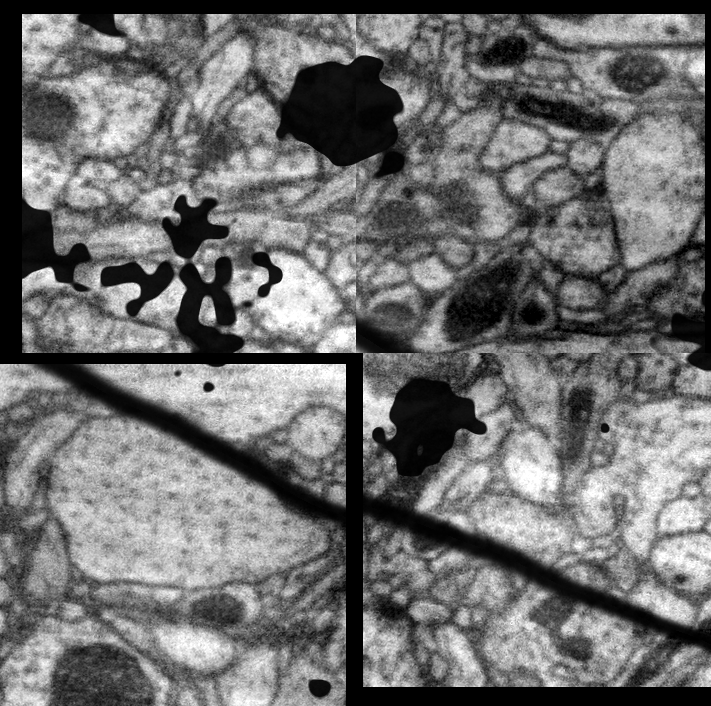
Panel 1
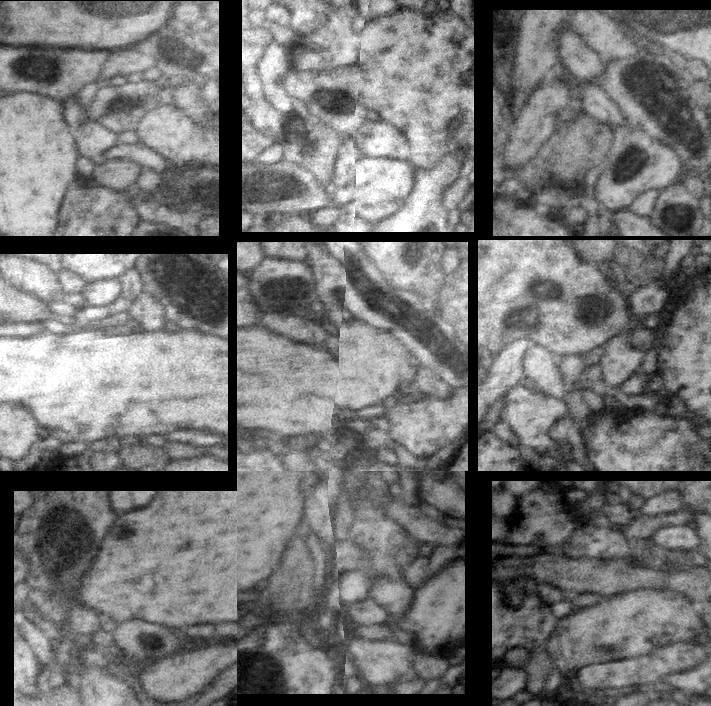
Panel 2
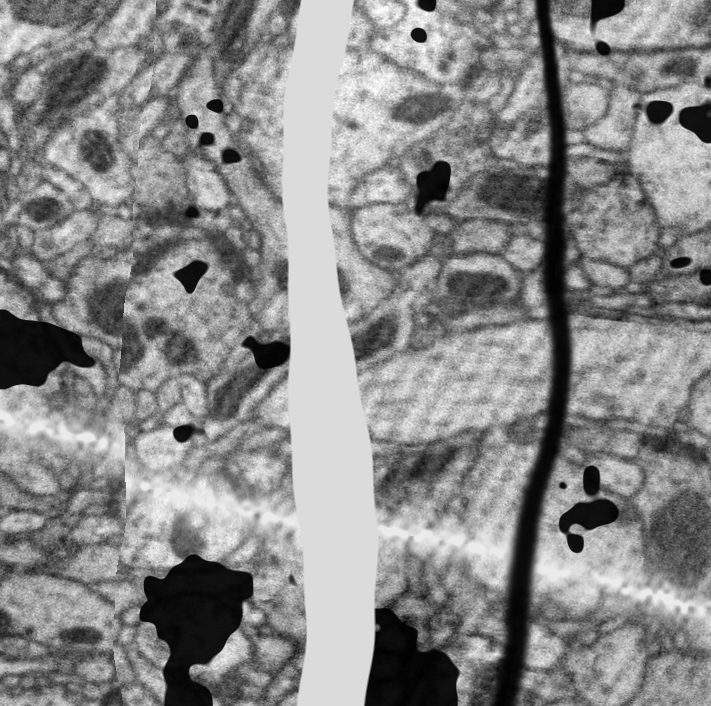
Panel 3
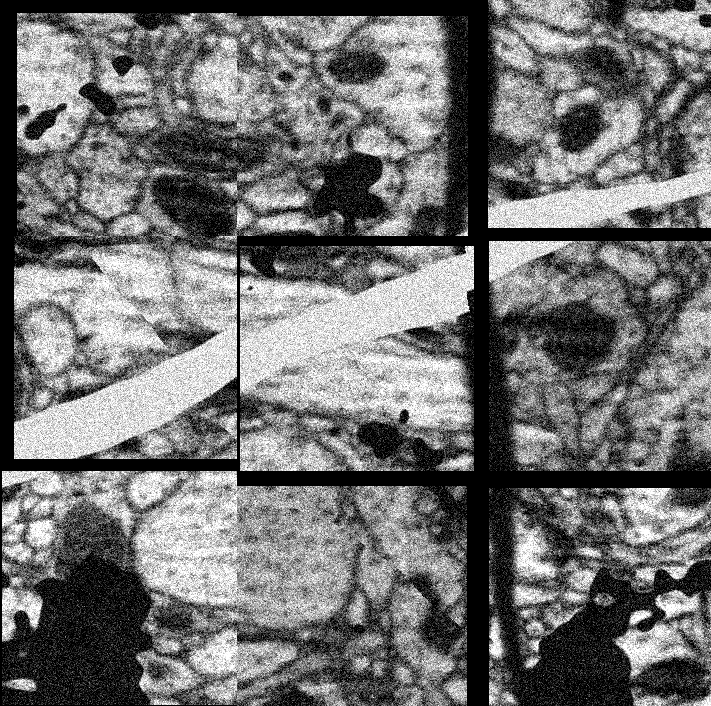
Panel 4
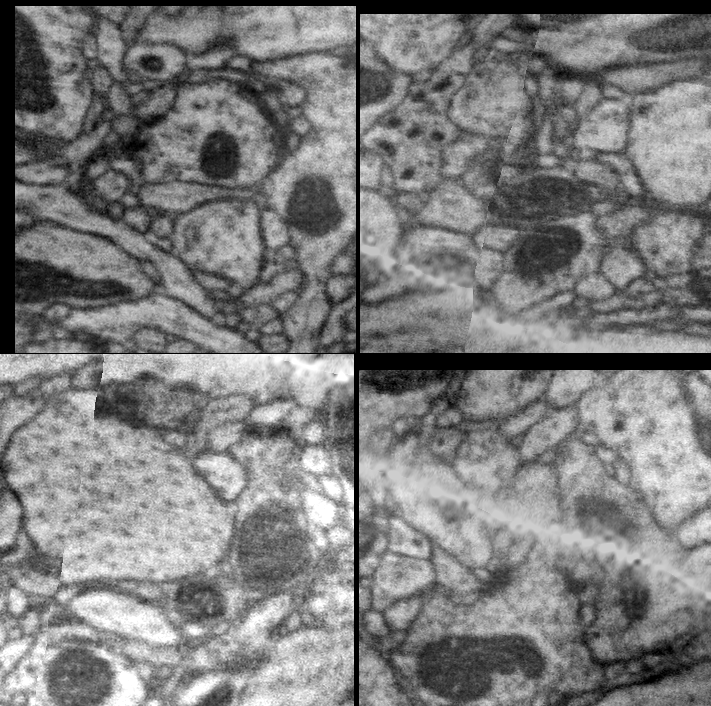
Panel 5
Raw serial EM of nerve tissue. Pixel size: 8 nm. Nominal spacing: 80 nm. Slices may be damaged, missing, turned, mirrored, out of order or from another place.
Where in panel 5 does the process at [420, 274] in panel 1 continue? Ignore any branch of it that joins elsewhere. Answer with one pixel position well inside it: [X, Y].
[486, 265]

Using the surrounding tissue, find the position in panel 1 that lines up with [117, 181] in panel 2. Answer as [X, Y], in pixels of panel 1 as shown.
[560, 193]

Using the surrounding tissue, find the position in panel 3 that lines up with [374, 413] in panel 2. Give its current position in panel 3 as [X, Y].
[399, 451]

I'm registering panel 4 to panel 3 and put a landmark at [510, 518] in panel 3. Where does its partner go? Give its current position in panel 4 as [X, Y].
[309, 540]

